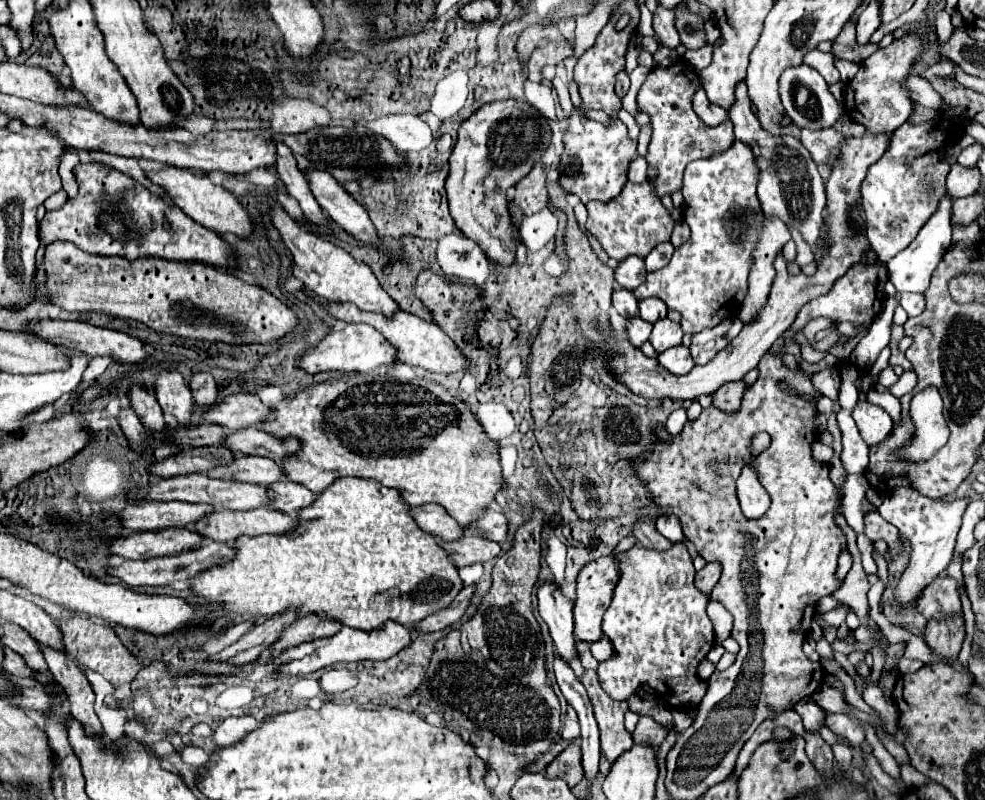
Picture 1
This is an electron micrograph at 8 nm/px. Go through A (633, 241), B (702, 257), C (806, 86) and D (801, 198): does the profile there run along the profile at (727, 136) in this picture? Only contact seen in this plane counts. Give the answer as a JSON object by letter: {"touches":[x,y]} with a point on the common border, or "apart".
{"A":{"touches":[653,189]},"B":{"touches":[702,158]},"C":"apart","D":{"touches":[733,128]}}

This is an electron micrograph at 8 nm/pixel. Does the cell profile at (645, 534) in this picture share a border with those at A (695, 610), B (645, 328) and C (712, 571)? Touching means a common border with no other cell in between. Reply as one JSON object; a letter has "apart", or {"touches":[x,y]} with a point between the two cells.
{"A":{"touches":[654,549]},"B":"apart","C":"apart"}

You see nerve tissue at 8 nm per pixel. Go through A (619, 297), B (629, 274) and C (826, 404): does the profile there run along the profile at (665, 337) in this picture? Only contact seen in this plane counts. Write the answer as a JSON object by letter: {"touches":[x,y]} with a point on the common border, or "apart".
{"A":"apart","B":"apart","C":"apart"}

